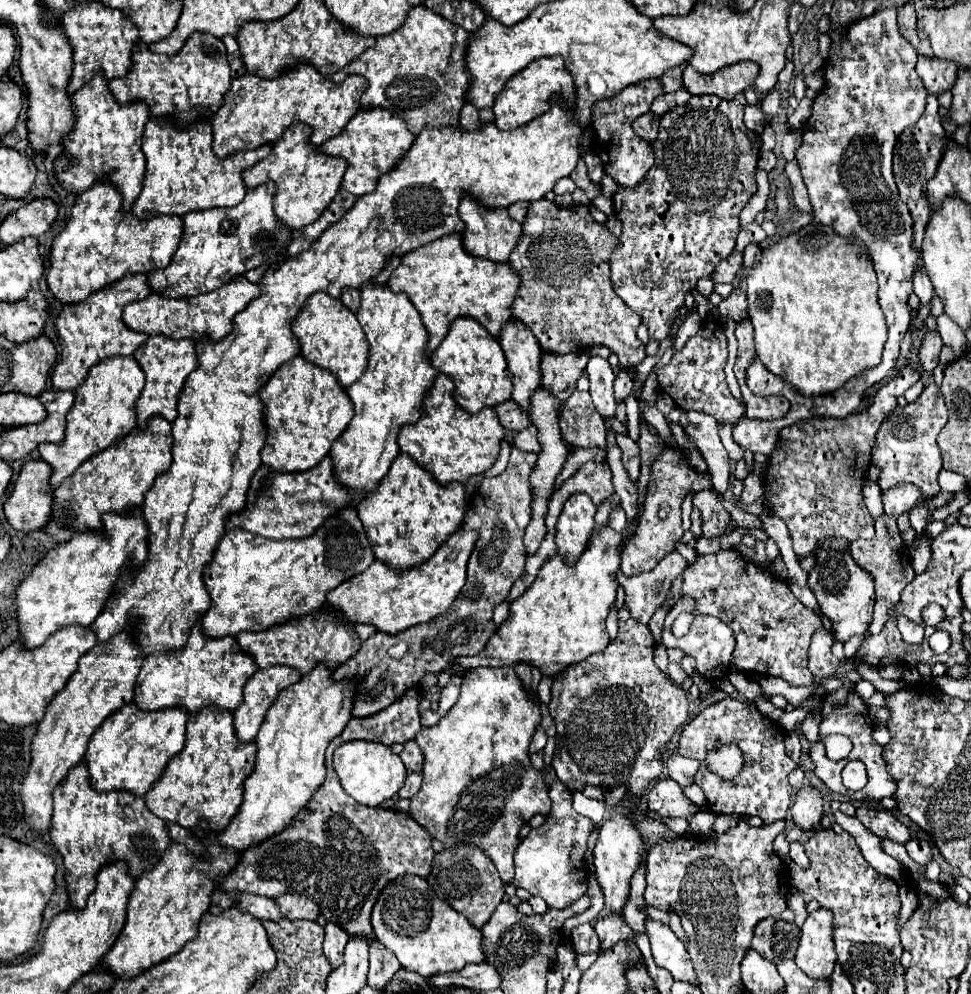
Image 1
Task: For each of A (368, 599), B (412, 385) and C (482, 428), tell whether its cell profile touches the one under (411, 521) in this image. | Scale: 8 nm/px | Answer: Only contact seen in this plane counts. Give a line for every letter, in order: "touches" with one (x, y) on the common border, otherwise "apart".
A: touches (420, 563)
B: touches (386, 473)
C: touches (430, 471)

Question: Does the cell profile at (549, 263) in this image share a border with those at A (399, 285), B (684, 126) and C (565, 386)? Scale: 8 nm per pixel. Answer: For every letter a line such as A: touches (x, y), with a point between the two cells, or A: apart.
A: touches (519, 286)
B: touches (613, 284)
C: touches (565, 352)

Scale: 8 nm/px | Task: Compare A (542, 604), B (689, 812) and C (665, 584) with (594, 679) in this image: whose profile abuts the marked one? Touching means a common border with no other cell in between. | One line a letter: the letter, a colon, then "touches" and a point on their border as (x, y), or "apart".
A: touches (584, 659)
B: touches (646, 790)
C: touches (632, 617)

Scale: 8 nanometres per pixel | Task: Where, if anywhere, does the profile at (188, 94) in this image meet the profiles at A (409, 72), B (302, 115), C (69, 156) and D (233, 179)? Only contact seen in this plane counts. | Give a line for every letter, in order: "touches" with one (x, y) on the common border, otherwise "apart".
A: apart
B: touches (223, 98)
C: touches (128, 101)
D: touches (176, 121)

